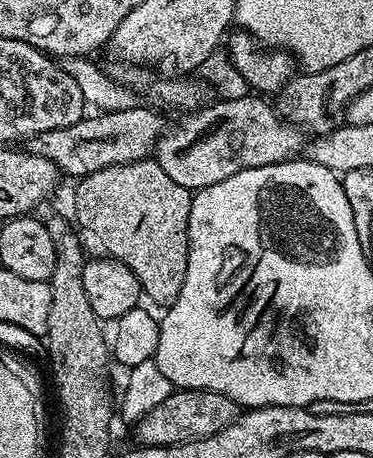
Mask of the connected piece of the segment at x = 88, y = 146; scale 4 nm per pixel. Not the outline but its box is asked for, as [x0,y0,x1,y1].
[25,106,164,178]

